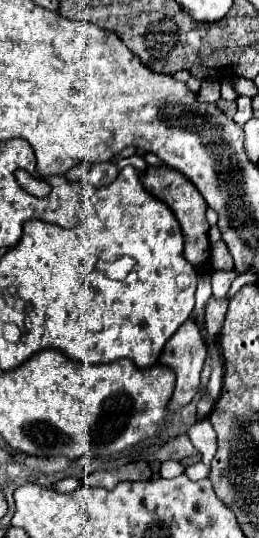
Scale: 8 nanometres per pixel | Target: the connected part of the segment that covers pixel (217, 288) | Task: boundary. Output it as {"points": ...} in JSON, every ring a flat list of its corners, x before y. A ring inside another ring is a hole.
{"points":[[230,270,230,272,214,272,212,274,212,294,214,294,214,298,226,298,234,278,236,278,234,270]]}

